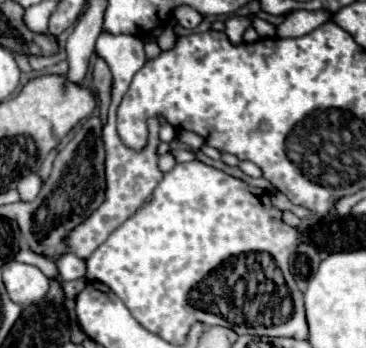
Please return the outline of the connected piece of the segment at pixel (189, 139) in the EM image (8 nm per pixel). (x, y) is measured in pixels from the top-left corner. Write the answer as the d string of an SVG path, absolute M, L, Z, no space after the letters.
M180 130L175 138L193 150L200 150L204 140L193 132Z

